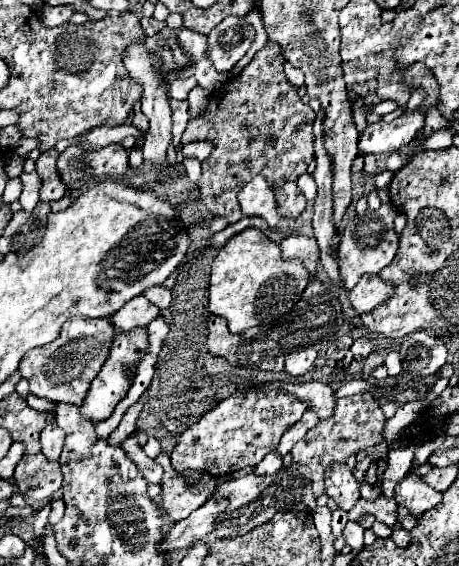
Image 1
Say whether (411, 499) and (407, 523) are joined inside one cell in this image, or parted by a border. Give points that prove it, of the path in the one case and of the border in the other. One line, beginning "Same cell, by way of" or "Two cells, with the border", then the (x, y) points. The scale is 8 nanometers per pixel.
Two cells, with the border (399, 507), (408, 509), (410, 513), (412, 513), (412, 515), (414, 516), (421, 516)

